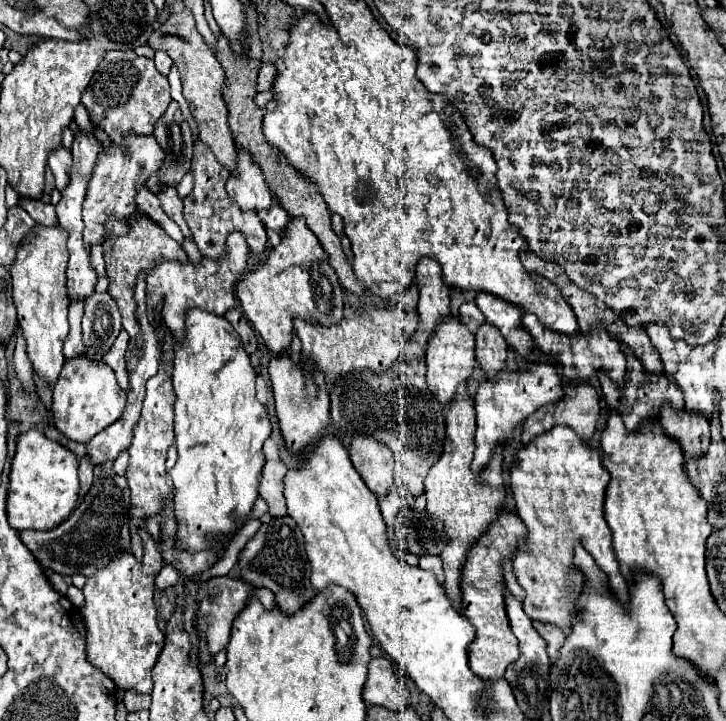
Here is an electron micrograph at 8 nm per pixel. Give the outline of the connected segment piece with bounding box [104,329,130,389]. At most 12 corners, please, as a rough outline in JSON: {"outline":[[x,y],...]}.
{"outline":[[122,329],[104,363],[116,373],[118,385],[128,383],[124,353],[130,335]]}

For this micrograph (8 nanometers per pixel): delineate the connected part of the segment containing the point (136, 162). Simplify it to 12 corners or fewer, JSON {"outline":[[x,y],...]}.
{"outline":[[154,135],[102,149],[83,203],[84,247],[136,211],[162,165]]}

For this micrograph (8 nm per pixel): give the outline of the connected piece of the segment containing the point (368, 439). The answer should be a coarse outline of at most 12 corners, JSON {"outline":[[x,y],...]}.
{"outline":[[366,433],[350,461],[378,497],[394,485],[392,451]]}

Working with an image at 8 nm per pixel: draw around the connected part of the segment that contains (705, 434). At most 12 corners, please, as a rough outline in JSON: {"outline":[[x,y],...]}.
{"outline":[[664,401],[660,419],[682,443],[684,461],[710,445],[710,423],[698,411]]}

